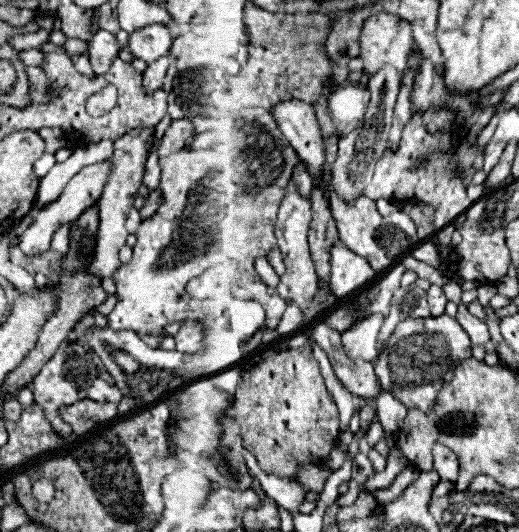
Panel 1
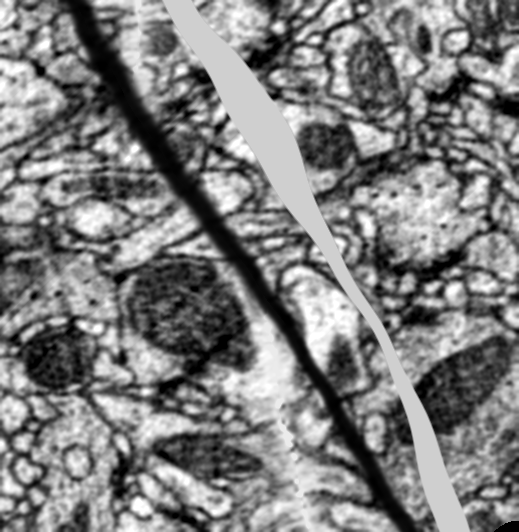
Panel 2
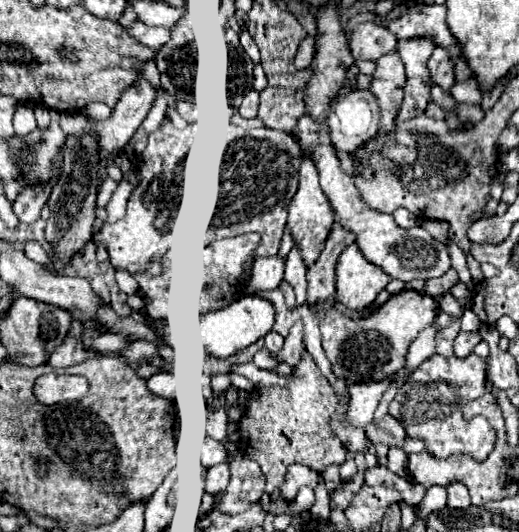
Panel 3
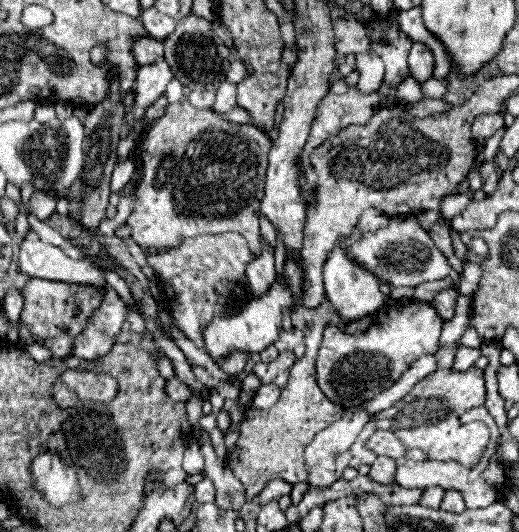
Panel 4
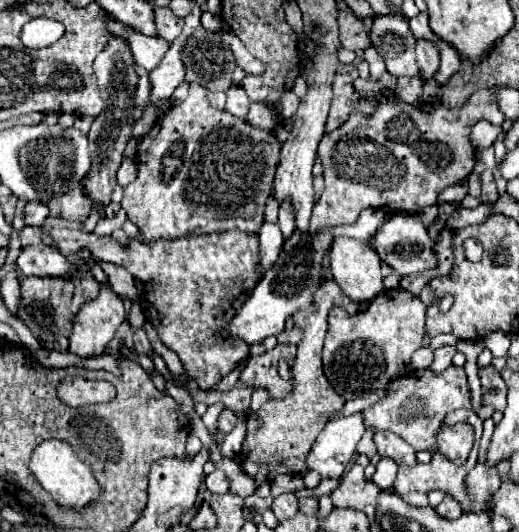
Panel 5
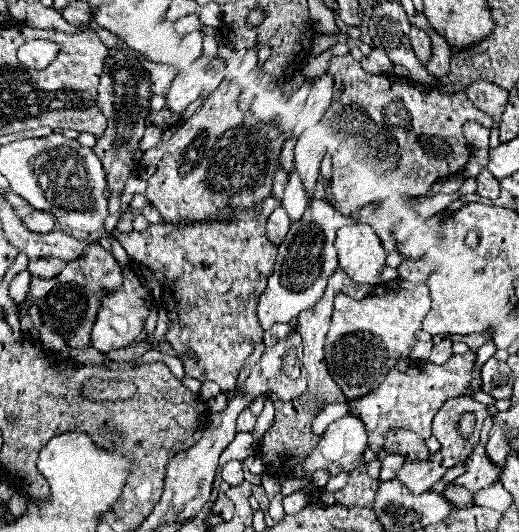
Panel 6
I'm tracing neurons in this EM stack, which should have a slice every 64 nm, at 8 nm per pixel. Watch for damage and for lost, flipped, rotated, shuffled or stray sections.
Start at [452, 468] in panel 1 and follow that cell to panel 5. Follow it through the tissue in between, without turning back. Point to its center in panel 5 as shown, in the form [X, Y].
[450, 508]

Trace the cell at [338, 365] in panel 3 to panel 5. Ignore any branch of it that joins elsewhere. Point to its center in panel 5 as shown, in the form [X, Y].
[362, 353]

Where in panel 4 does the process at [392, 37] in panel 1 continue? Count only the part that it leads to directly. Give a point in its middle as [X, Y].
[353, 39]

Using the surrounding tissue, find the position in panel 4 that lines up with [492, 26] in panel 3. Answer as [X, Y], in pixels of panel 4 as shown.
[464, 27]

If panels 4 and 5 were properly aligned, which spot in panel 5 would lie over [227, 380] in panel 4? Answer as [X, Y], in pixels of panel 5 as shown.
[218, 380]

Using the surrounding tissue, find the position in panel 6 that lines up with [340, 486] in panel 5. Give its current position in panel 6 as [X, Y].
[346, 485]

